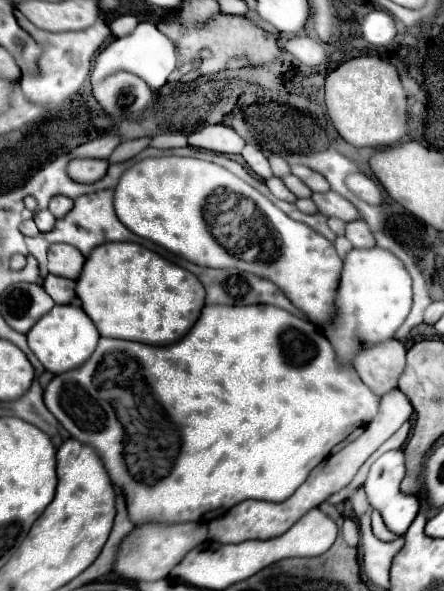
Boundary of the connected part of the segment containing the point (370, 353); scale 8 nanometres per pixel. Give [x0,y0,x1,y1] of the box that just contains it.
[353,339,405,397]

